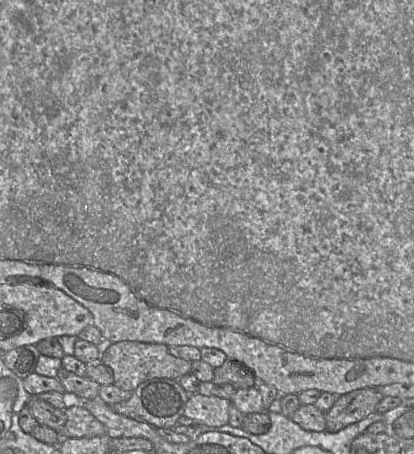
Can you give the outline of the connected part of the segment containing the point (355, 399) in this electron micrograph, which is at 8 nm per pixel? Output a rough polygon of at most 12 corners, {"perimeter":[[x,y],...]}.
{"perimeter":[[368,387],[340,395],[325,413],[338,432],[376,411],[383,395]]}

